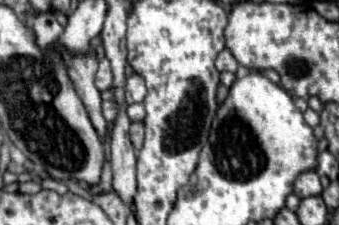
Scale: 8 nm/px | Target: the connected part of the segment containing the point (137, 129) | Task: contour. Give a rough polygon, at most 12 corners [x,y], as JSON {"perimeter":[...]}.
{"perimeter":[[142,122],[130,124],[130,140],[136,150],[144,142]]}

